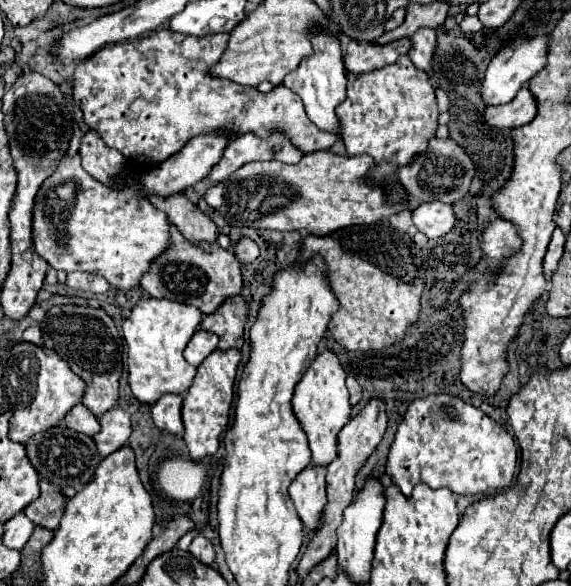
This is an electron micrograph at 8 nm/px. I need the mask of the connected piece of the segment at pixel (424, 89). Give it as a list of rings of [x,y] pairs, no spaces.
[[[401,56],[395,64],[369,74],[351,74],[347,80],[347,98],[337,106],[347,154],[369,154],[377,162],[369,176],[385,186],[389,194],[405,194],[405,188],[397,180],[397,168],[425,152],[429,138],[433,138],[437,130],[439,110],[427,74],[415,68],[409,56]]]

